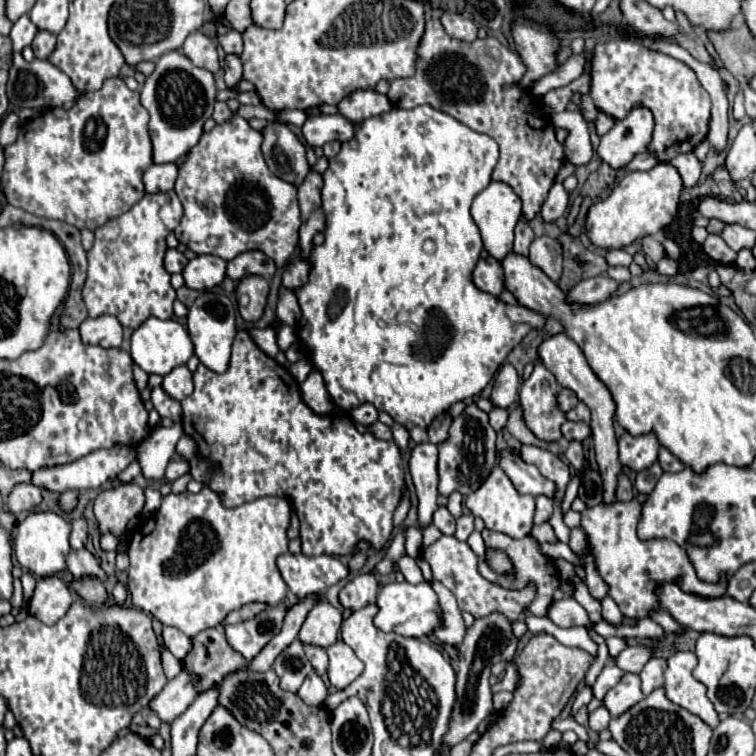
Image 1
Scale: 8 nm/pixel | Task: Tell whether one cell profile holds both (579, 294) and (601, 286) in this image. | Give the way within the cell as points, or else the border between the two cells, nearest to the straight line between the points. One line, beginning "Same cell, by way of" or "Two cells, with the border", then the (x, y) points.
Same cell, by way of (587, 298)

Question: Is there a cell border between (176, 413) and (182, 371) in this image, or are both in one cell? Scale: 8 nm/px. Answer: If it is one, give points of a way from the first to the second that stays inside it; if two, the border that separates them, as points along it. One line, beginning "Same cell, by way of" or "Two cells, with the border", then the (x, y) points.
Two cells, with the border (162, 386), (162, 389), (164, 389), (164, 391), (166, 391), (166, 393), (170, 395), (170, 397), (173, 397), (175, 400), (181, 401)

